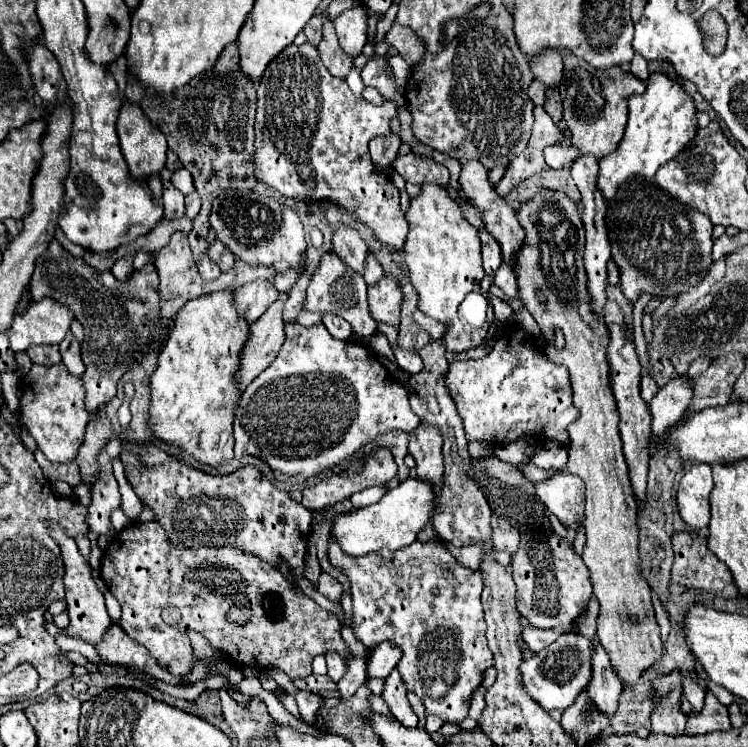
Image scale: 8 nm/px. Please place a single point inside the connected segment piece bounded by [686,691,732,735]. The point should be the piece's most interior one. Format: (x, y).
(714, 717)

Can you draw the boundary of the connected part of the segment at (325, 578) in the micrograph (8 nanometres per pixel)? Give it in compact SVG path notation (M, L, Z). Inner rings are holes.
M322 573L322 589L320 593L332 601L340 601L340 583L328 573Z

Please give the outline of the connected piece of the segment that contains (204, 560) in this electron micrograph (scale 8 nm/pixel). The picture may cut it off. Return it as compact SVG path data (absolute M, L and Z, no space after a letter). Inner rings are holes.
M130 523L120 533L112 537L108 543L104 555L102 555L102 567L100 567L102 579L106 581L110 593L118 599L122 607L120 627L140 645L144 645L150 655L158 661L162 669L176 677L184 677L188 671L192 671L196 657L192 643L188 639L190 631L200 633L210 647L220 651L222 659L236 669L244 671L246 667L258 667L258 669L282 669L292 681L300 677L308 677L312 673L312 659L316 655L326 653L338 653L342 659L354 659L354 655L348 651L344 639L340 637L340 621L334 613L324 611L318 603L314 603L310 597L294 589L282 573L278 573L276 567L270 563L256 559L252 553L244 553L238 547L174 547L168 539L166 531L156 523ZM232 605L250 605L252 617L246 625L236 625L228 621L226 613Z

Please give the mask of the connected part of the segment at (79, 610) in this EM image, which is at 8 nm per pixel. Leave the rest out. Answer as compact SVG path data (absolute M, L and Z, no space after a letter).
M52 523L50 525L50 535L54 535L62 547L62 557L64 557L64 565L66 565L66 575L64 575L64 585L66 585L66 603L68 603L68 613L70 613L70 625L66 629L58 629L52 623L46 623L44 626L52 637L56 635L66 635L66 637L78 637L90 645L96 645L102 641L104 633L108 631L108 627L112 625L112 619L106 611L106 605L104 605L104 595L102 591L98 589L98 585L94 583L92 579L92 569L90 565L82 559L74 539L70 539L60 525Z

